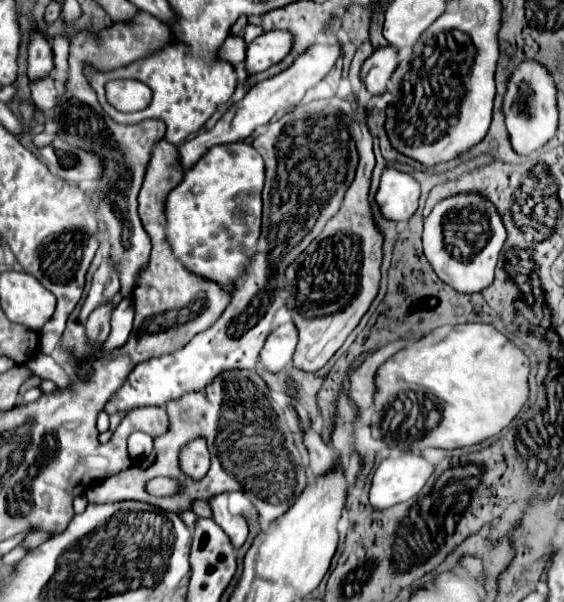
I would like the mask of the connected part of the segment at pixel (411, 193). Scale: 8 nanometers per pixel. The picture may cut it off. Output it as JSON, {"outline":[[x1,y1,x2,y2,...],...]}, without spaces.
{"outline":[[387,168,381,174,375,202,387,220,407,224,419,206,419,182,409,174]]}

